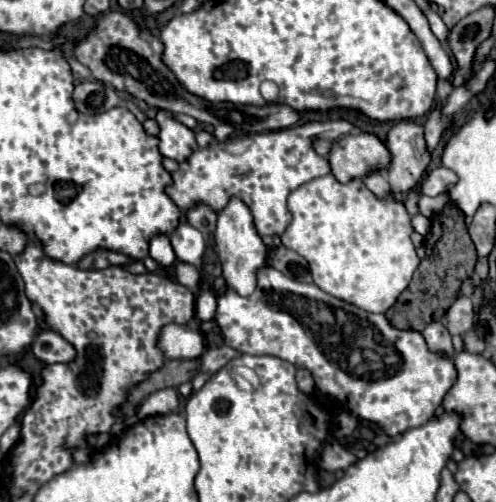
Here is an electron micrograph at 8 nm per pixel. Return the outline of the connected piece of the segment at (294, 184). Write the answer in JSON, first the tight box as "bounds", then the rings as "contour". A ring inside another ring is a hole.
{"bounds":[167,120,353,236],"contour":[[[325,120],[307,122],[277,132],[243,134],[223,142],[213,140],[209,146],[195,150],[185,162],[179,164],[179,168],[171,174],[173,184],[167,194],[183,212],[197,204],[207,204],[215,212],[221,212],[231,196],[237,196],[251,210],[259,236],[281,236],[291,222],[287,196],[305,182],[331,172],[328,159],[313,150],[313,140],[341,138],[351,128],[353,126],[347,120]]]}

